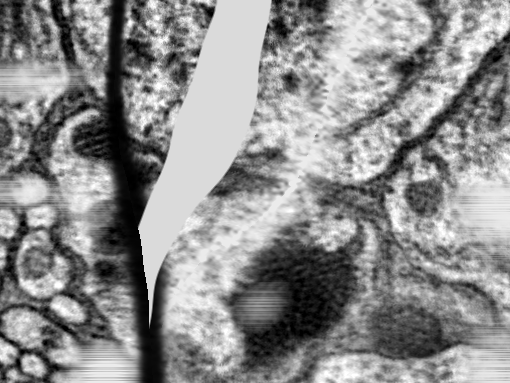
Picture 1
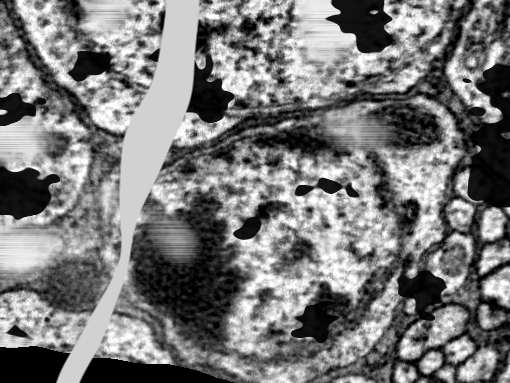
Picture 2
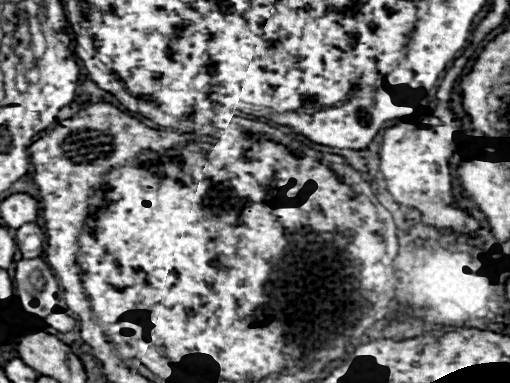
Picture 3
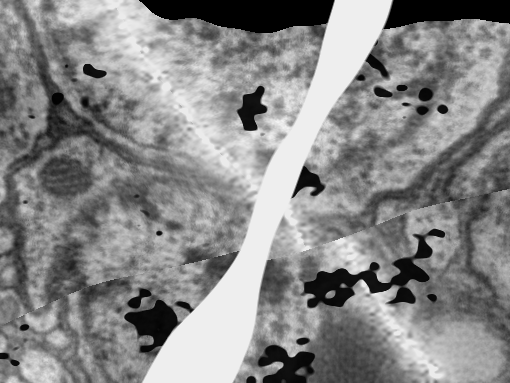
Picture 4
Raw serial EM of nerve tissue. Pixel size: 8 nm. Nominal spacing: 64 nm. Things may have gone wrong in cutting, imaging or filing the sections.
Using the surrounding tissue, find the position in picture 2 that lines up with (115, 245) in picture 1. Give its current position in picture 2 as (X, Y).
(406, 237)

